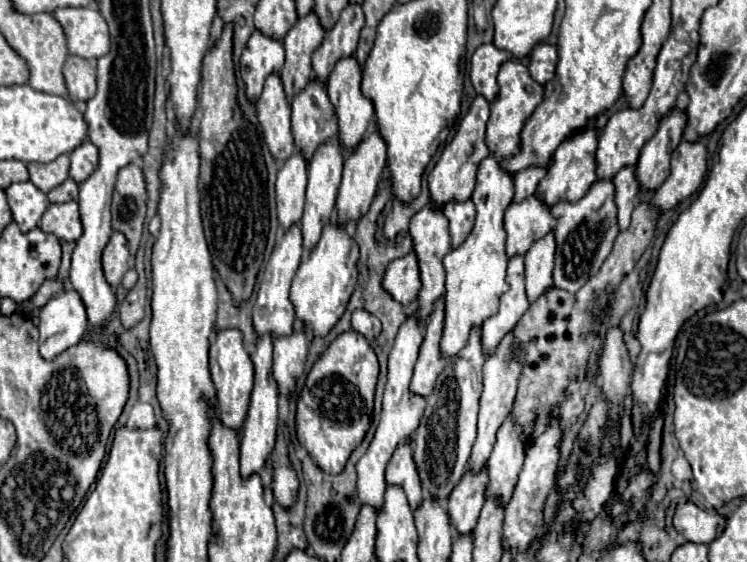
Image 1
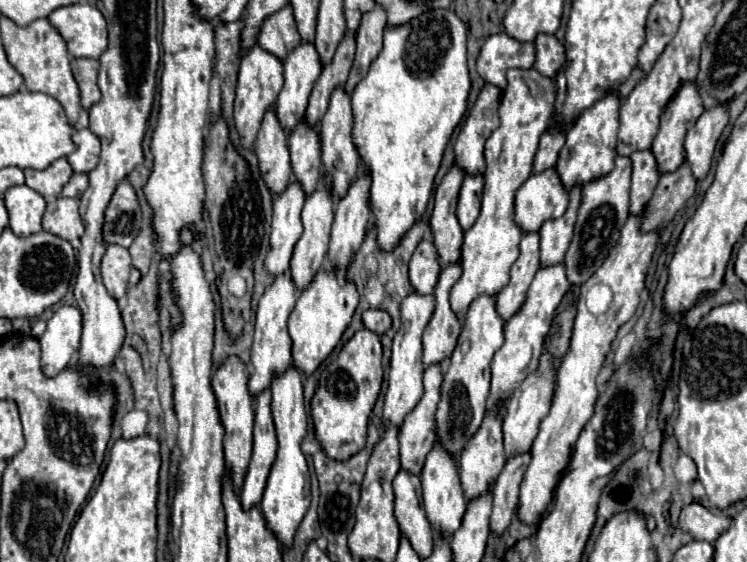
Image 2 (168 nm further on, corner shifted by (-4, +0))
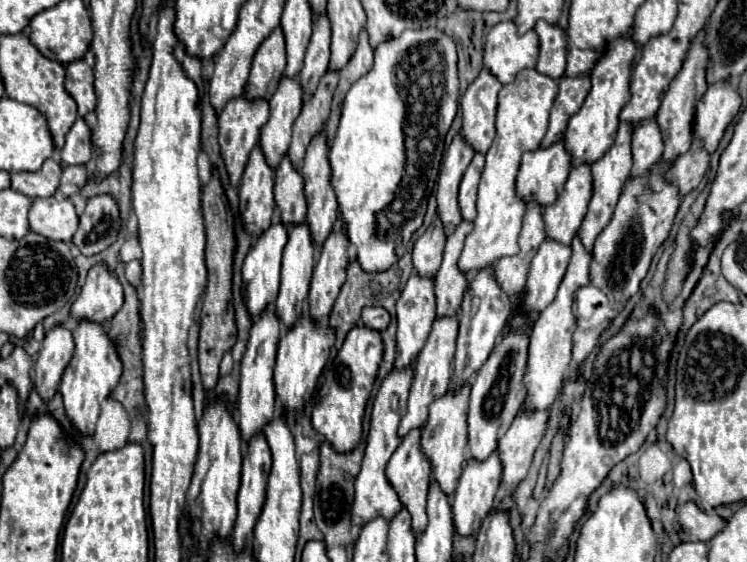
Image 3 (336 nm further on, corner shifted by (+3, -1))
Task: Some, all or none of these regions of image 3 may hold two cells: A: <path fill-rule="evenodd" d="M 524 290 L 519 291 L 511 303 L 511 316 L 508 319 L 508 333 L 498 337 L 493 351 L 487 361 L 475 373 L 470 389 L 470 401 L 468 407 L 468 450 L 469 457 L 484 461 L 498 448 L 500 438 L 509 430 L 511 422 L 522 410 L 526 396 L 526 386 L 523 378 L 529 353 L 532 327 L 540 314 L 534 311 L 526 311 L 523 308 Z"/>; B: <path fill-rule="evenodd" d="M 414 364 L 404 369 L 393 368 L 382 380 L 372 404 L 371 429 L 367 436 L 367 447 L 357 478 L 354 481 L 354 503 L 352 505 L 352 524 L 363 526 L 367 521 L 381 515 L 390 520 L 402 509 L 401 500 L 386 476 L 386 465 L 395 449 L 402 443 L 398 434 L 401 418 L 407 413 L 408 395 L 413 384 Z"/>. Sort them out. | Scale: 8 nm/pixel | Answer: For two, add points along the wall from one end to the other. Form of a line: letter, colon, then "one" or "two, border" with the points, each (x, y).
A: one
B: one

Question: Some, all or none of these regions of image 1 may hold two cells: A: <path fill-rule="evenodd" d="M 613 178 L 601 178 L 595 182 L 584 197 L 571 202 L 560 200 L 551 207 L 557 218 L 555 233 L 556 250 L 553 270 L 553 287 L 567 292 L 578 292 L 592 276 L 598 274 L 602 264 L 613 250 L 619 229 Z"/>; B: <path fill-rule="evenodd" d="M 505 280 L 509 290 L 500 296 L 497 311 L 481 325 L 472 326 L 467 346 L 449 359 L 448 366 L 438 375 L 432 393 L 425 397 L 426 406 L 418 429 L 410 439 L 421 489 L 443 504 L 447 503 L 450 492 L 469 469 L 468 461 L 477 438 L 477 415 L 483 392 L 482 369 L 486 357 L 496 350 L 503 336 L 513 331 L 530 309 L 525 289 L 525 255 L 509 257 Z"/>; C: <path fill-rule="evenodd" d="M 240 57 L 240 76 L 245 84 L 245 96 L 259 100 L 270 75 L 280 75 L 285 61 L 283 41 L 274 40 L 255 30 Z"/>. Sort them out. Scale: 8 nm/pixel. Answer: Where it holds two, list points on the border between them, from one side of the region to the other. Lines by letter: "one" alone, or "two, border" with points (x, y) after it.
A: one
B: two, border (481, 325), (481, 341), (483, 352), (486, 355)
C: one

